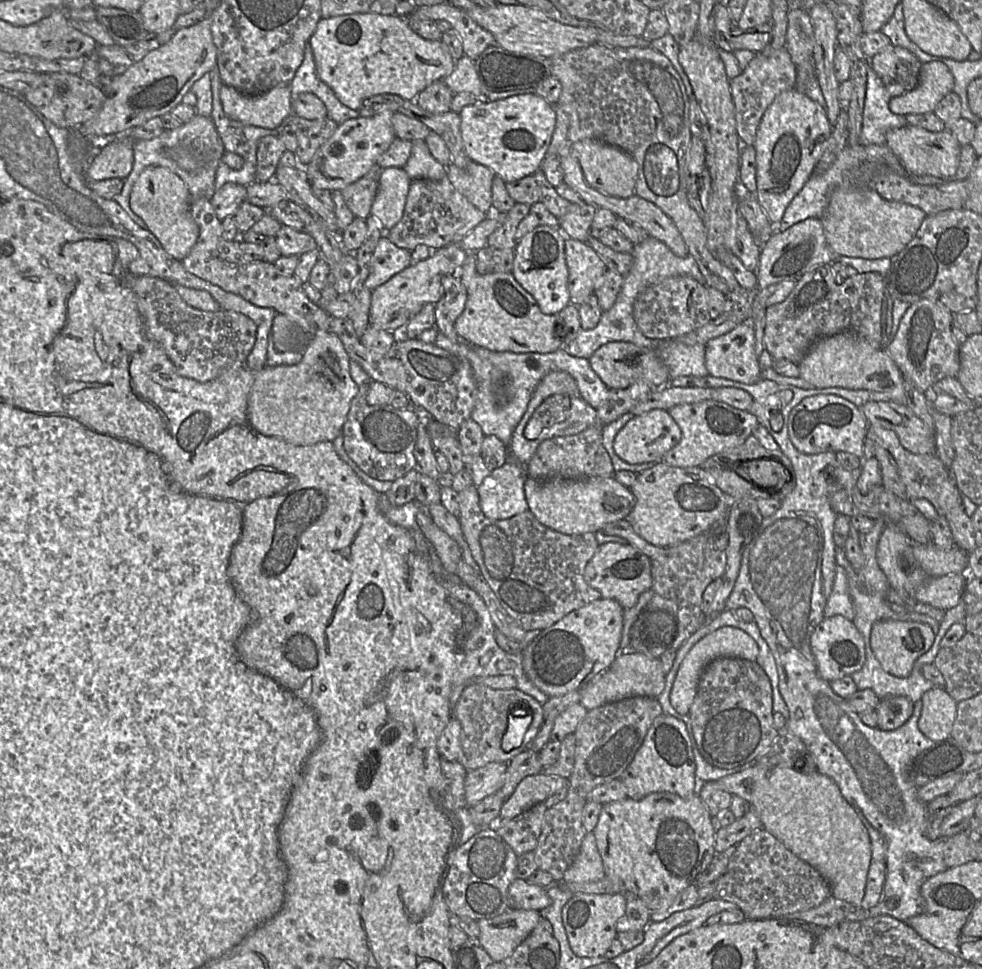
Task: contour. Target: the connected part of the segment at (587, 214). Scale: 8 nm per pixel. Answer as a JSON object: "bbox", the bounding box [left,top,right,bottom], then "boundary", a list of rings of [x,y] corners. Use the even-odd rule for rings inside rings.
{"bbox":[559,203,597,243],"boundary":[[[587,203],[572,204],[571,210],[559,219],[559,228],[566,237],[587,243],[597,209]]]}

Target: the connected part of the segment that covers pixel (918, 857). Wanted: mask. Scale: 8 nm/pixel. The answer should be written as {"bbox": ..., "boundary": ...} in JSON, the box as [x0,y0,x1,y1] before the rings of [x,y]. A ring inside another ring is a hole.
{"bbox":[670,374,949,928],"boundary":[[[708,374],[702,377],[678,377],[670,380],[670,385],[734,387],[746,391],[753,398],[749,412],[756,416],[759,425],[769,430],[781,452],[791,461],[794,487],[782,500],[780,508],[772,516],[763,519],[744,549],[725,610],[746,608],[753,613],[760,635],[776,660],[777,688],[788,709],[787,732],[803,741],[816,762],[817,771],[834,781],[843,798],[863,821],[871,841],[871,863],[859,906],[830,895],[815,908],[779,918],[801,920],[821,928],[881,915],[906,922],[924,910],[922,884],[949,868],[942,857],[942,841],[932,841],[925,834],[927,804],[918,798],[918,787],[908,775],[908,765],[912,759],[935,742],[918,728],[921,700],[914,702],[912,715],[905,724],[893,731],[883,731],[865,725],[847,701],[833,692],[830,682],[818,674],[810,638],[824,619],[824,608],[832,591],[836,571],[833,528],[838,514],[831,508],[829,496],[838,490],[854,487],[861,468],[842,468],[836,460],[836,452],[800,452],[792,444],[786,425],[791,410],[806,397],[833,394],[858,407],[869,401],[893,401],[893,397],[884,392],[865,389],[802,389],[763,378],[752,384],[743,384]],[[787,389],[792,391],[793,397],[777,411],[775,406],[770,405],[769,396]]]}

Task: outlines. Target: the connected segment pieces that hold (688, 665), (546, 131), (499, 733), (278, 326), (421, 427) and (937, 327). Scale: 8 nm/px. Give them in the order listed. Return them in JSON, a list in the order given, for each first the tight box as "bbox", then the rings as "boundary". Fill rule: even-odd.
[{"bbox":[670,626,759,715],"boundary":[[[724,626],[700,639],[683,659],[670,692],[670,703],[676,712],[685,715],[694,701],[699,679],[706,666],[719,657],[737,657],[755,661],[759,654],[757,642],[746,632],[731,626]]]},{"bbox":[459,92,556,183],"boundary":[[[530,92],[496,101],[477,102],[462,108],[459,114],[464,152],[471,161],[488,167],[505,183],[533,176],[538,169],[541,169],[556,123],[553,105],[544,98]]]},{"bbox":[452,683,534,771],"boundary":[[[472,683],[466,686],[457,703],[452,709],[452,717],[457,719],[461,725],[460,742],[461,750],[457,761],[462,764],[467,771],[471,771],[485,766],[490,762],[502,762],[508,764],[509,761],[519,753],[531,749],[531,743],[505,751],[502,748],[502,740],[508,726],[510,713],[524,710],[526,714],[534,716],[534,709],[528,701],[531,697],[517,688],[514,689],[492,689],[482,684]]]},{"bbox":[270,314,313,353],"boundary":[[[276,314],[270,331],[270,340],[273,347],[280,352],[304,353],[313,335],[307,333],[300,325],[285,315]]]},{"bbox":[415,411,448,480],"boundary":[[[417,411],[418,414],[418,431],[415,446],[416,466],[415,470],[419,473],[426,474],[436,480],[439,480],[441,474],[448,473],[448,462],[446,457],[439,452],[433,445],[428,432],[429,419],[432,419],[428,414]],[[434,457],[437,457],[441,468],[441,473],[433,464]]]},{"bbox":[886,299,960,391],"boundary":[[[921,299],[910,304],[902,316],[893,339],[886,347],[891,358],[898,365],[904,378],[920,391],[930,391],[932,386],[945,377],[957,377],[959,370],[960,344],[955,340],[952,333],[953,317],[942,305],[929,299]]]}]

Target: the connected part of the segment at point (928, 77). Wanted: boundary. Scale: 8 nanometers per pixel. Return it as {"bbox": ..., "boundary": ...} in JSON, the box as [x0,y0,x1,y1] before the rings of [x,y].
{"bbox":[889,62,954,115],"boundary":[[[942,62],[922,64],[917,87],[901,96],[891,98],[889,109],[898,115],[934,112],[938,103],[953,92],[954,76]]]}

